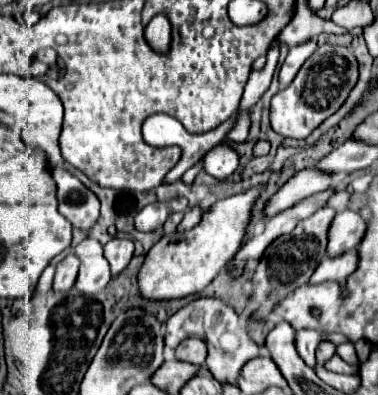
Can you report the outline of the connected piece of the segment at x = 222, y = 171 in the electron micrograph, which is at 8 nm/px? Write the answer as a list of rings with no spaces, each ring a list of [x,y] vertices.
[[[220,142],[218,146],[214,146],[212,150],[206,152],[202,162],[204,162],[204,170],[210,176],[214,176],[218,180],[226,180],[228,176],[232,176],[238,170],[240,156],[232,146]]]

